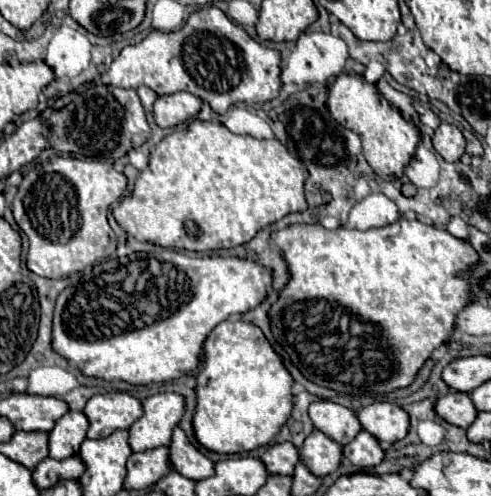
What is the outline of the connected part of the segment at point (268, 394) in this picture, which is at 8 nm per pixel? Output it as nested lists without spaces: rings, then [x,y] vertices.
[[[225,320],[203,342],[203,368],[195,376],[195,394],[197,406],[193,414],[193,432],[197,442],[207,448],[209,452],[219,454],[241,454],[265,446],[273,440],[273,436],[281,430],[287,422],[291,408],[293,408],[293,378],[283,366],[283,360],[273,352],[267,338],[261,330],[243,320]]]

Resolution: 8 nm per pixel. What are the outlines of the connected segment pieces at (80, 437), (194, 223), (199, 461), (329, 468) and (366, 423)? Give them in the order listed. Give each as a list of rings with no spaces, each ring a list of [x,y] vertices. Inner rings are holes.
[[[67,412],[49,432],[49,458],[65,460],[79,452],[81,442],[85,440],[89,428],[89,420],[83,412]]]
[[[193,120],[185,130],[175,130],[153,148],[149,166],[141,172],[133,194],[113,206],[113,216],[117,224],[139,242],[195,252],[233,248],[249,242],[261,228],[283,216],[307,210],[303,196],[305,180],[307,168],[293,158],[277,138],[257,140],[233,134],[219,122]]]
[[[181,428],[173,430],[169,444],[169,464],[175,472],[191,480],[203,480],[213,474],[213,462],[205,458],[185,436]]]
[[[313,430],[305,438],[303,446],[299,448],[299,456],[301,456],[301,462],[311,470],[311,474],[323,478],[335,472],[335,468],[339,468],[339,462],[343,456],[341,450],[343,450],[341,444],[333,442],[319,430]]]
[[[373,402],[361,408],[357,418],[361,428],[375,436],[379,442],[397,442],[405,438],[409,428],[407,412],[401,406],[389,402]]]

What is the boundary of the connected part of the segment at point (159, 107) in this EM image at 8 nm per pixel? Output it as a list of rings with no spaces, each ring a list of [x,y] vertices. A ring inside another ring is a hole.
[[[175,92],[157,98],[153,106],[153,116],[161,128],[171,128],[183,124],[189,118],[195,118],[201,110],[201,104],[203,102],[191,92]]]

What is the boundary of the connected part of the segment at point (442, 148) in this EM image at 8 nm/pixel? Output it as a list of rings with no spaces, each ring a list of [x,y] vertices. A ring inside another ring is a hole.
[[[441,122],[433,134],[433,148],[441,154],[443,160],[457,162],[465,152],[465,138],[457,126]]]

